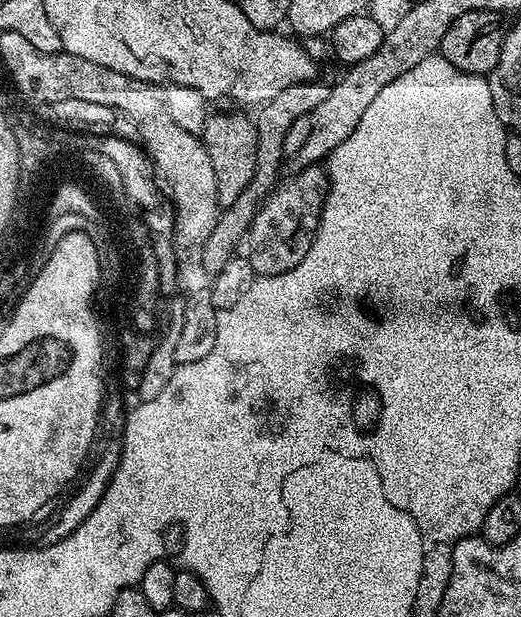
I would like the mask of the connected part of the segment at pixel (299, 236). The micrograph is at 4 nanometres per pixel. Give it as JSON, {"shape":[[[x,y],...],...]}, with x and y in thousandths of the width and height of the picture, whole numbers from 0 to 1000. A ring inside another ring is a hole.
{"shape":[[[620,269],[589,271],[570,277],[559,287],[547,288],[507,324],[499,342],[488,352],[472,382],[472,417],[491,438],[493,447],[532,446],[568,438],[568,431],[599,405],[599,389],[608,386],[614,371],[614,347],[622,337],[622,321],[630,316],[630,280]]]}

